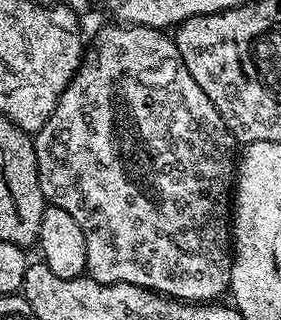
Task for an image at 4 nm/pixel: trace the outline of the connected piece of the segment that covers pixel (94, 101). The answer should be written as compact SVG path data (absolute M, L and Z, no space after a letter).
M111 24L104 26L96 34L92 47L87 47L72 81L68 83L50 120L41 130L36 131L36 159L38 160L38 180L44 193L45 203L62 208L62 212L70 212L78 228L82 228L82 236L86 240L87 277L100 282L104 286L125 282L131 286L140 286L144 290L175 298L185 304L208 304L220 293L229 289L228 281L232 275L232 251L230 245L230 199L234 194L234 154L232 149L238 146L228 125L222 120L218 108L194 84L194 76L186 68L182 56L178 52L175 41L168 38L163 29L154 26L129 26L127 24Z

